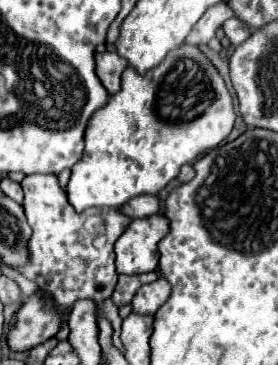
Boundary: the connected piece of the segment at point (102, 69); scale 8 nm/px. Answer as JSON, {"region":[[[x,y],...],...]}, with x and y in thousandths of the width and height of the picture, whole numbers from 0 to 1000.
{"region":[[[371,142],[342,153],[342,175],[349,175],[342,186],[349,208],[378,236],[378,247],[392,252],[392,263],[421,258],[435,247],[435,203],[457,186],[457,170],[414,142]]]}

